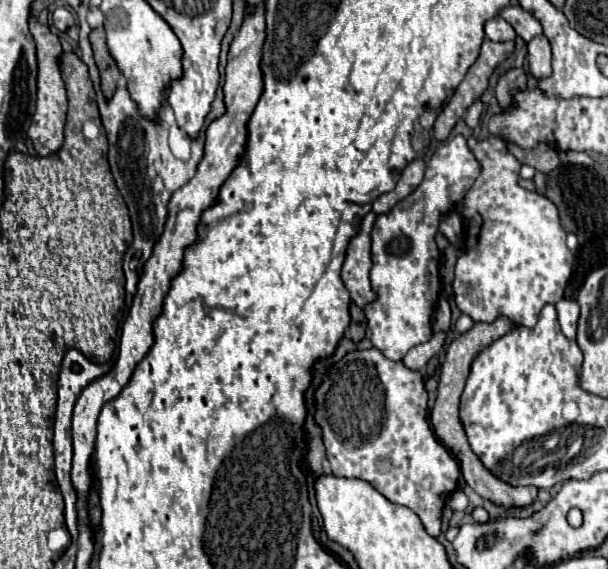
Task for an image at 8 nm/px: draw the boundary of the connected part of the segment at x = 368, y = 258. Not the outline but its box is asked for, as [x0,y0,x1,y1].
[342,212,376,308]

